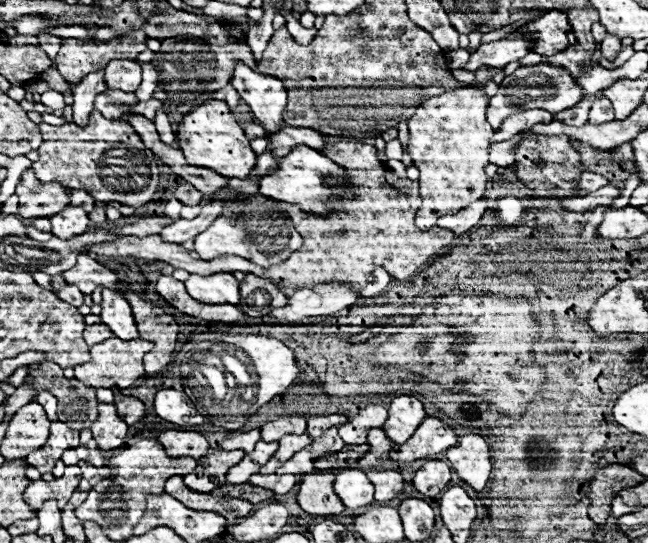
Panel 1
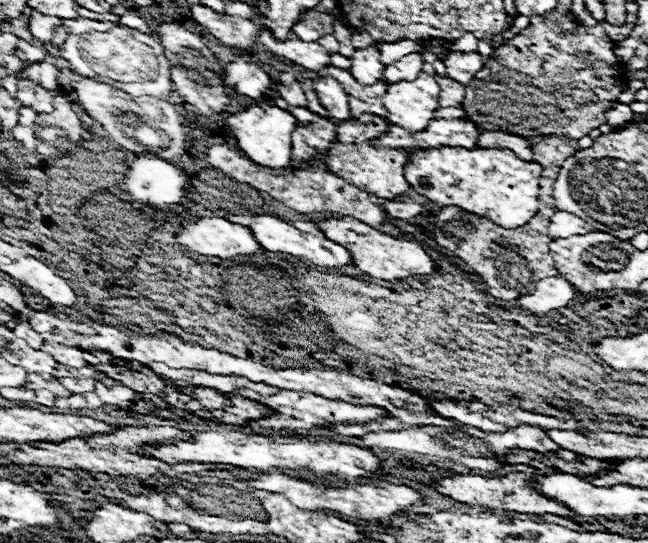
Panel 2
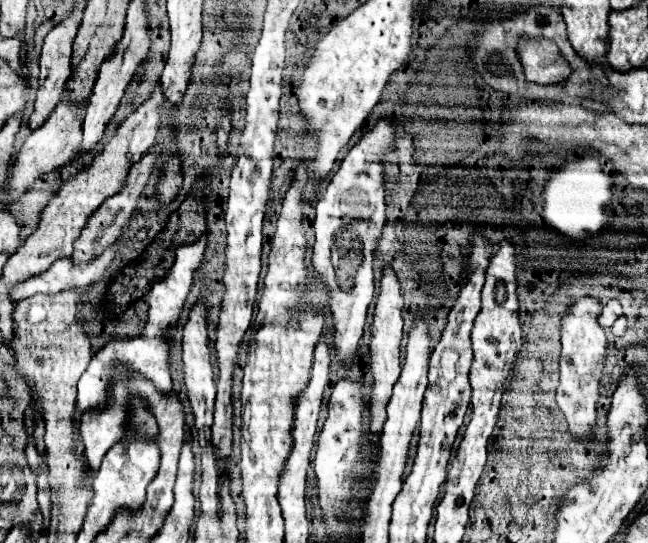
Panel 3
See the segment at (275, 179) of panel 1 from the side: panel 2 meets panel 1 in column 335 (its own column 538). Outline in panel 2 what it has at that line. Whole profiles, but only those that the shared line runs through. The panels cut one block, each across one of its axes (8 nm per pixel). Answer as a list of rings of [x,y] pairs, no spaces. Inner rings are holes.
[[[426,148],[426,150],[414,150],[410,152],[410,162],[404,168],[406,180],[412,184],[412,188],[430,198],[438,206],[458,206],[466,212],[474,212],[478,216],[484,216],[492,220],[494,224],[502,228],[518,228],[528,224],[538,214],[538,178],[540,178],[540,164],[520,160],[512,150],[506,148]]]

